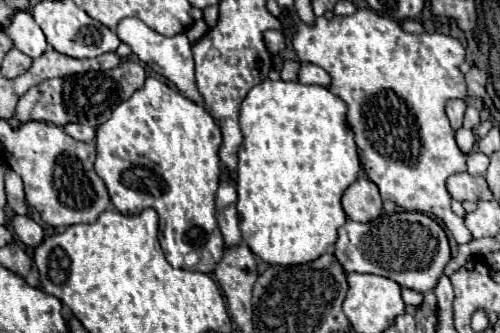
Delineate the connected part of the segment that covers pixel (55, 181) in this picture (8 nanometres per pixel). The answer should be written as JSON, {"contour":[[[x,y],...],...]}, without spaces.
{"contour":[[[44,122],[44,134],[40,136],[40,142],[44,142],[44,158],[42,158],[42,188],[26,188],[26,204],[40,214],[40,218],[48,226],[72,226],[72,224],[92,224],[110,204],[108,190],[100,176],[94,172],[96,148],[93,143],[78,142],[72,136],[68,136],[62,128],[48,126]]]}

